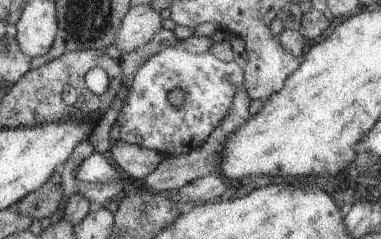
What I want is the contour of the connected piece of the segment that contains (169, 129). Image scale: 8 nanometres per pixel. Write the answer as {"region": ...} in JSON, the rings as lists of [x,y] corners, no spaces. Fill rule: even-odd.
{"region":[[[181,44],[153,54],[134,75],[130,94],[124,101],[117,122],[120,123],[120,139],[130,144],[137,144],[158,151],[166,156],[182,156],[199,149],[209,139],[211,129],[215,129],[225,119],[225,113],[230,111],[239,85],[245,81],[245,73],[237,62],[224,62],[216,58],[211,52],[192,54]],[[173,89],[181,89],[184,99],[180,107],[173,106],[169,101],[169,93]]]}

